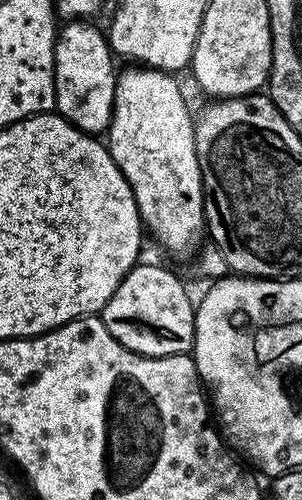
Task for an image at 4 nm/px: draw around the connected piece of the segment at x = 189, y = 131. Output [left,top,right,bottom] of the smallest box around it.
[106,65,206,255]

